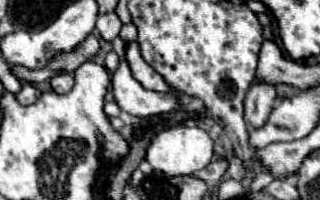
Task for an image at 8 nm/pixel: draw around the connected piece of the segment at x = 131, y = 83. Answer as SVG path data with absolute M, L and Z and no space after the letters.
M119 37L113 41L113 51L119 55L121 65L111 77L111 91L115 103L123 111L137 117L159 117L173 109L183 109L173 95L149 91L131 75L131 69L123 57L125 43Z

